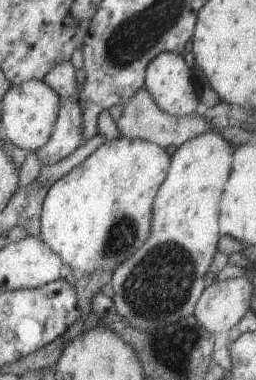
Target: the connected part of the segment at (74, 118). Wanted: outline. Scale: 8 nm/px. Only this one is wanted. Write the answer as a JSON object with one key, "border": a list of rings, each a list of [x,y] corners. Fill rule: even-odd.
{"border":[[[77,97],[59,98],[57,119],[53,123],[51,135],[41,149],[35,149],[35,157],[42,165],[53,165],[67,157],[81,145],[83,117]]]}

